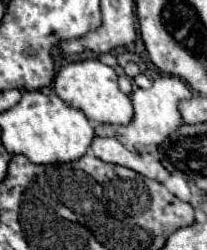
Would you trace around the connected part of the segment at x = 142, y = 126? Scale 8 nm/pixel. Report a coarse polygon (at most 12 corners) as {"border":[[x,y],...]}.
{"border":[[175,76],[135,88],[129,124],[97,124],[135,152],[157,148],[183,120],[191,96]]}

